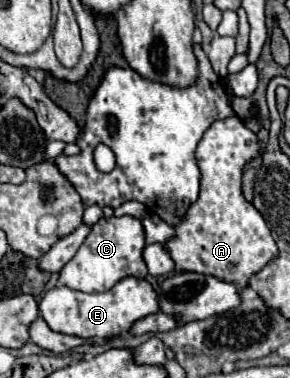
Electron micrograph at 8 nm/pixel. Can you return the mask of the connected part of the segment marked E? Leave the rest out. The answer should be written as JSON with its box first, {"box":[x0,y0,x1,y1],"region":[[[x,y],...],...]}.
{"box":[39,277,159,339],"region":[[[125,277],[105,293],[83,293],[69,287],[55,287],[43,295],[43,299],[39,301],[39,311],[47,325],[57,333],[75,335],[81,339],[109,339],[127,333],[135,321],[157,313],[159,307],[157,293],[149,281],[139,277]]]}

